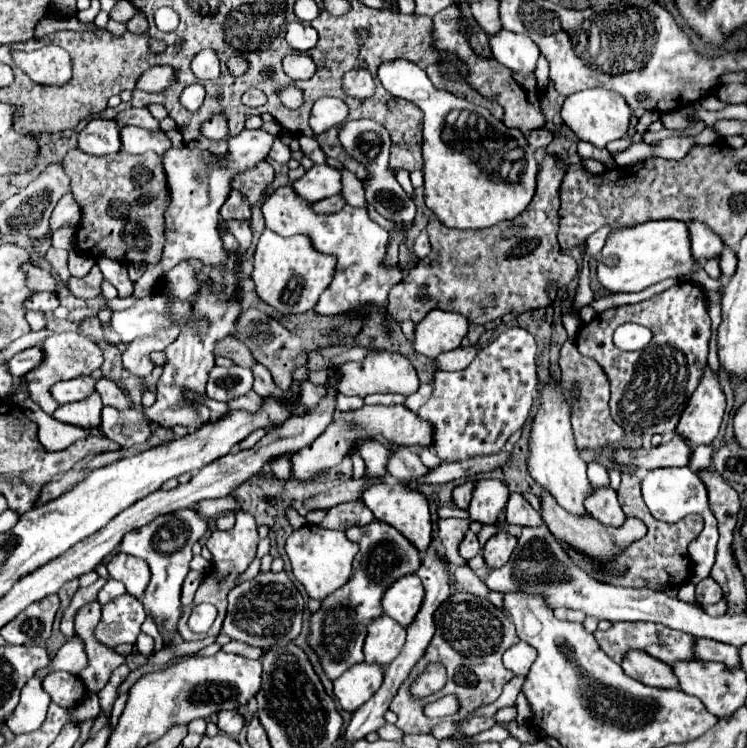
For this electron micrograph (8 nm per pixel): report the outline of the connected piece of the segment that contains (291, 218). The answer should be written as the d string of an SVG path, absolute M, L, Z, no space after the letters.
M292 186L278 188L272 196L264 198L262 214L266 218L266 228L274 230L280 236L294 236L304 234L310 238L312 246L318 252L336 256L336 270L330 286L322 292L314 312L322 316L334 316L342 312L352 312L360 304L378 304L386 306L388 290L404 278L402 268L386 266L384 254L386 244L390 242L390 234L380 228L376 222L368 218L366 208L352 208L346 206L336 214L316 214L306 200L302 200Z

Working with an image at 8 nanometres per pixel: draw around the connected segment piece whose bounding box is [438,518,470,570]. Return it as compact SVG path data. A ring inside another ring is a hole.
M456 518L438 520L438 538L440 538L442 546L444 546L444 556L446 556L446 560L450 560L452 570L456 566L466 564L458 556L458 544L462 542L462 536L468 530L468 524L470 524L470 520L456 520Z

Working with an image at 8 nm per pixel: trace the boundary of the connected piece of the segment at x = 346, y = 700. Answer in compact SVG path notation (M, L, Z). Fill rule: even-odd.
M354 664L338 680L334 680L334 694L346 712L354 712L368 702L382 686L386 668L382 664Z

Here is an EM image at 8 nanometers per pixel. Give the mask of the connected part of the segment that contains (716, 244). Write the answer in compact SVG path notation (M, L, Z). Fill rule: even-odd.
M692 220L692 222L688 222L688 230L690 230L690 240L692 240L692 254L698 260L704 262L704 260L720 256L724 244L714 232L710 232L710 228L706 224Z

